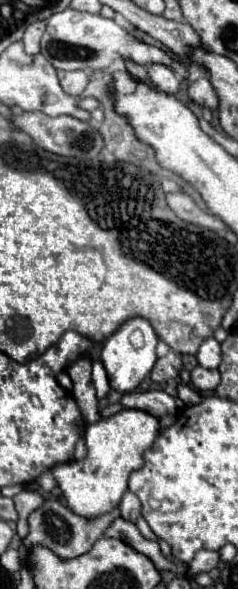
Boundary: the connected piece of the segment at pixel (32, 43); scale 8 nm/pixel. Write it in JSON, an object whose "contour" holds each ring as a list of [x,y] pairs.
{"contour":[[[37,20],[37,22],[33,22],[25,28],[23,44],[25,44],[27,54],[37,54],[39,52],[39,40],[41,40],[43,32],[45,32],[45,22],[41,22],[41,20]]]}

